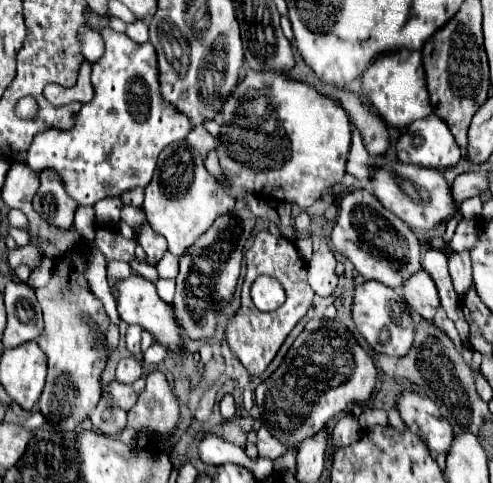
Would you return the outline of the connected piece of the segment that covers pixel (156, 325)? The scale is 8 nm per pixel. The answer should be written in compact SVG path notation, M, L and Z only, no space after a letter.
M132 274L130 278L122 280L118 284L118 314L120 318L126 322L126 324L138 324L140 328L148 330L154 340L166 348L168 354L172 354L172 358L176 360L176 364L182 364L182 358L184 358L184 328L178 324L176 320L176 314L172 310L172 304L164 302L158 292L156 292L156 286L148 280L144 280L142 276L138 274Z

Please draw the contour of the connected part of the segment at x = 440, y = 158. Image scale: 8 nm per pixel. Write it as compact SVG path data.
M436 114L406 126L394 150L400 162L422 164L428 168L450 168L462 158L460 146L456 146L448 126L444 126Z

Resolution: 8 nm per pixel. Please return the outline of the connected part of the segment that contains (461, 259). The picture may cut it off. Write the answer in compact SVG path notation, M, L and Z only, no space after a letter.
M448 252L448 266L454 290L464 294L472 286L472 268L470 268L470 254L468 252Z

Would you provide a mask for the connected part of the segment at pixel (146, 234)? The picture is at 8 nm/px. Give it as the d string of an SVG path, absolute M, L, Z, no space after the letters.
M148 222L140 224L140 228L136 230L136 240L138 244L144 248L146 252L146 258L148 258L148 264L156 266L158 260L164 256L166 252L166 242L164 238L160 238L160 234L156 234L152 230L152 226L148 226Z

